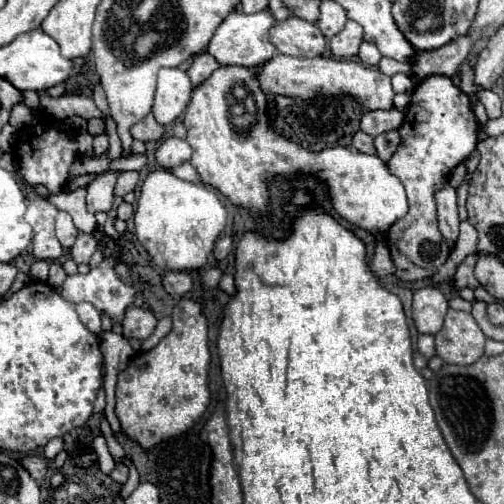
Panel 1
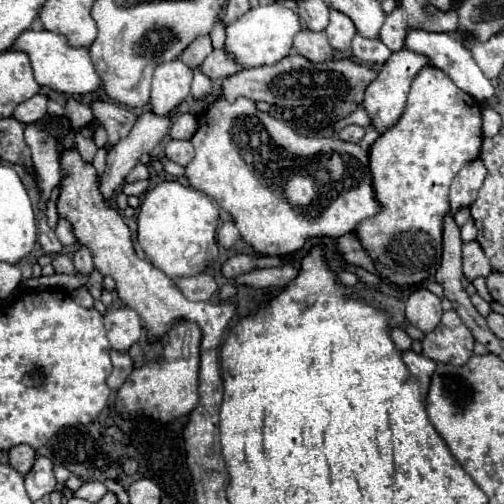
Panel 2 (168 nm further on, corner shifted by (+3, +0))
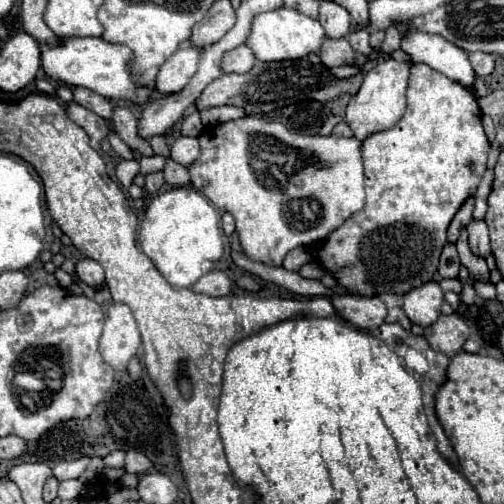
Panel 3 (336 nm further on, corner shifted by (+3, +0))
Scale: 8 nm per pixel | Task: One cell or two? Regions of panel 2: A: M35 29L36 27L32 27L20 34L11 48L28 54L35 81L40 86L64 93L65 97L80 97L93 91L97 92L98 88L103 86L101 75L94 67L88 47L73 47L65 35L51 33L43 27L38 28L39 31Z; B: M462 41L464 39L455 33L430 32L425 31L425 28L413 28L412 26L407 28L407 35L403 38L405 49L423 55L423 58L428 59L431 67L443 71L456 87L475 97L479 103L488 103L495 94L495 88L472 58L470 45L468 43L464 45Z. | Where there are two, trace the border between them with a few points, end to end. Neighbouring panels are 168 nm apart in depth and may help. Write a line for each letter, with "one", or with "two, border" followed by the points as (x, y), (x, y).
A: one
B: one

